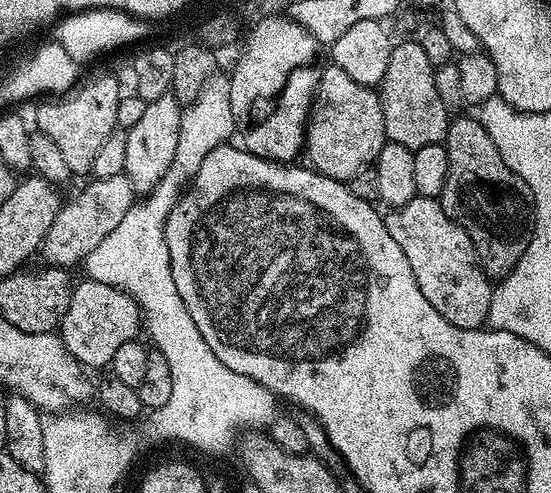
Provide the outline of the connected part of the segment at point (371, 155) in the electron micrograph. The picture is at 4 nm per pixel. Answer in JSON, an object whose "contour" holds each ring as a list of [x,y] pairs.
{"contour":[[[325,67],[316,84],[316,95],[306,125],[307,163],[322,176],[347,182],[358,170],[375,165],[386,142],[379,95],[365,84],[354,82],[341,68]]]}

